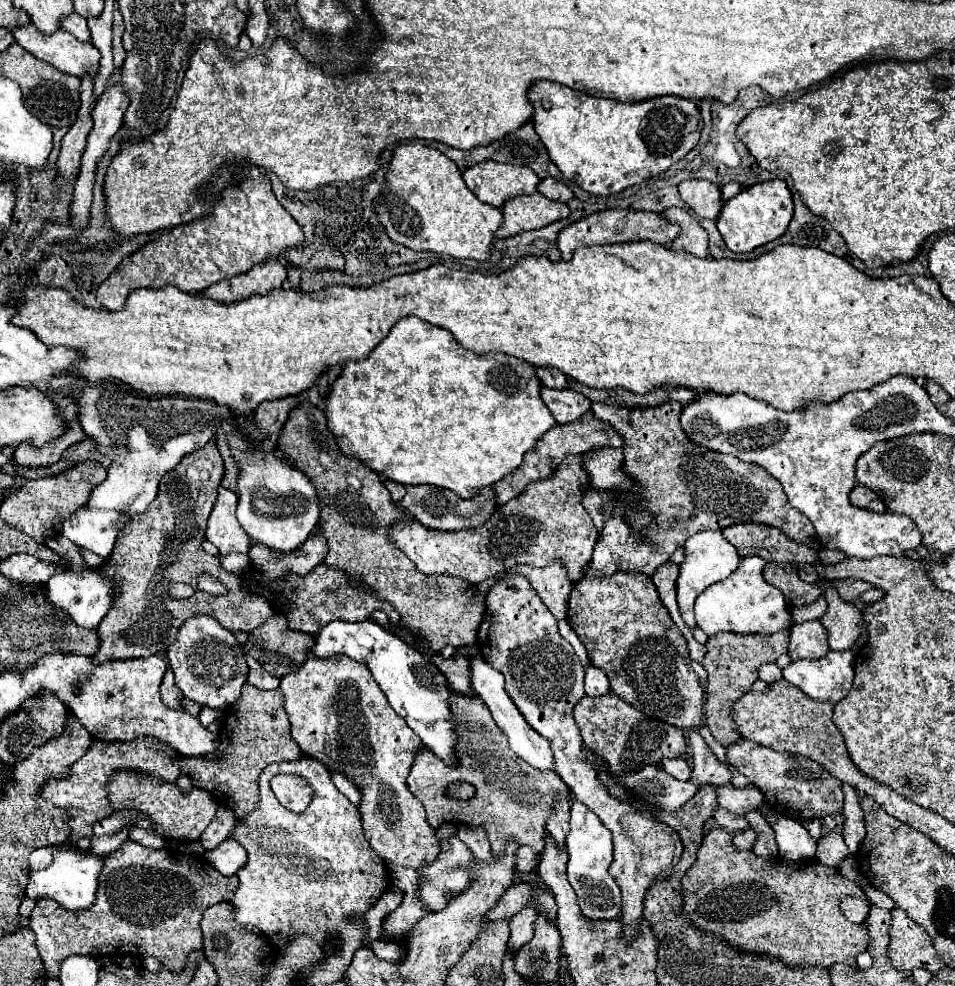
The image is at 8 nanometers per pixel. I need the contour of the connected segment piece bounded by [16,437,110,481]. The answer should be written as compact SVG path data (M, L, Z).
M86 437L84 441L80 441L80 443L72 445L72 447L68 447L68 451L62 455L62 459L60 459L58 463L54 463L52 467L40 467L40 469L36 469L36 471L24 469L24 467L16 467L16 471L18 471L18 475L20 475L24 481L40 479L40 477L44 479L44 477L52 477L52 475L64 473L64 471L72 469L74 465L78 465L78 463L82 463L82 461L86 461L86 459L98 461L98 463L102 463L102 465L106 465L106 467L110 465L110 461L108 461L104 455L100 455L100 451L96 451L96 445L92 443L92 439Z

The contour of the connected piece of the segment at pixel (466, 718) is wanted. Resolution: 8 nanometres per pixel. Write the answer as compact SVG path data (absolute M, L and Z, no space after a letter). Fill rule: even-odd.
M452 693L452 709L454 709L456 723L460 723L460 739L458 739L456 753L458 753L458 759L462 763L456 765L456 767L448 767L448 765L440 763L440 759L436 759L436 755L432 755L432 751L424 749L422 753L416 755L414 765L410 769L410 775L408 775L408 787L422 801L430 825L434 829L440 827L442 823L482 827L486 831L486 835L488 835L488 841L490 841L490 847L492 847L494 855L504 855L508 843L512 843L512 841L518 843L520 847L528 845L528 847L534 849L536 855L542 855L544 853L544 839L546 839L546 821L554 813L552 811L554 809L554 795L556 793L566 793L566 795L572 797L570 789L566 787L566 783L560 779L558 773L554 773L554 771L536 771L534 767L524 763L524 759L520 759L514 751L510 751L506 735L496 727L494 719L492 719L490 711L484 707L482 699ZM456 781L472 783L476 787L476 795L472 799L468 799L468 801L448 799L444 795L444 791L446 791L446 787L450 783L456 783Z

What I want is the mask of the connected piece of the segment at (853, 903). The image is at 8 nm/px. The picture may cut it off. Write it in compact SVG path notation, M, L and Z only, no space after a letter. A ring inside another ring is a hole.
M848 897L842 901L842 913L846 915L846 919L850 919L852 923L864 923L870 911L870 903L868 899L860 899L860 897Z

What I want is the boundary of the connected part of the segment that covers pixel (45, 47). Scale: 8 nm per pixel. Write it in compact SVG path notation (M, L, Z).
M26 25L20 29L14 29L12 35L16 37L16 43L20 43L26 51L30 51L32 55L36 55L38 59L50 63L52 67L56 67L58 71L66 73L66 75L74 75L74 77L96 77L100 71L100 51L92 45L92 43L82 43L78 41L74 35L66 33L64 29L52 33L52 35L42 35L36 31L36 27Z

